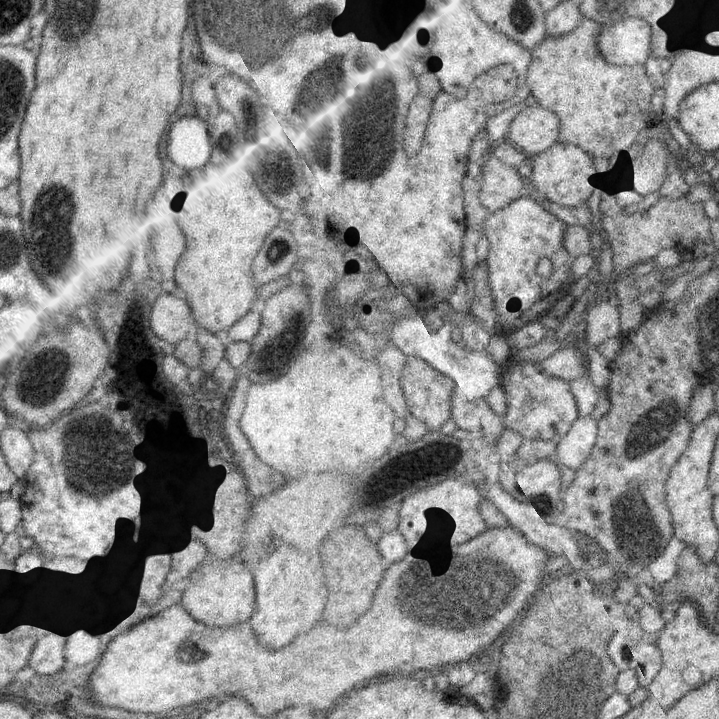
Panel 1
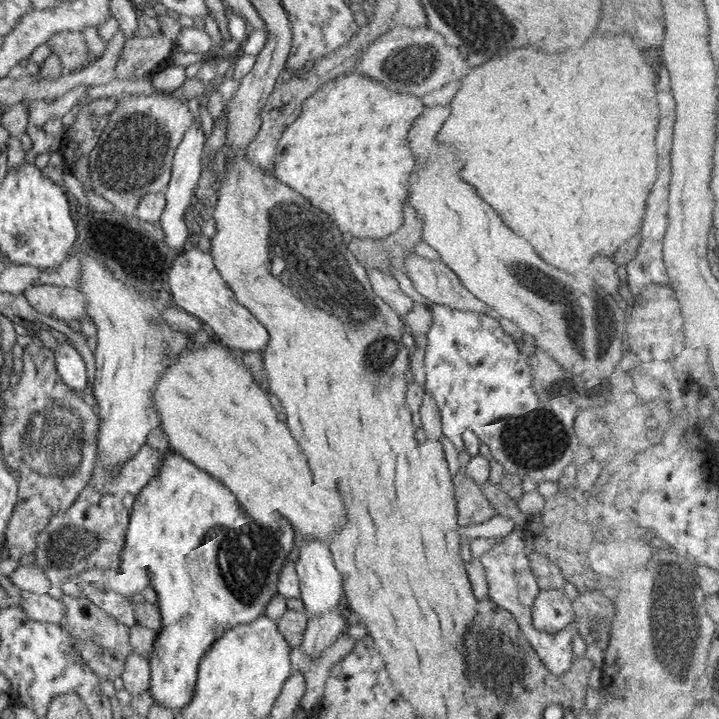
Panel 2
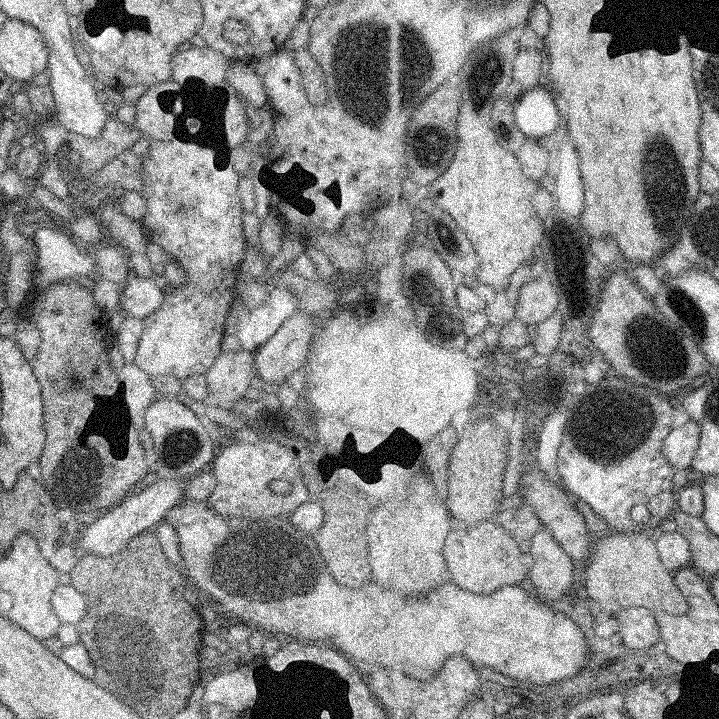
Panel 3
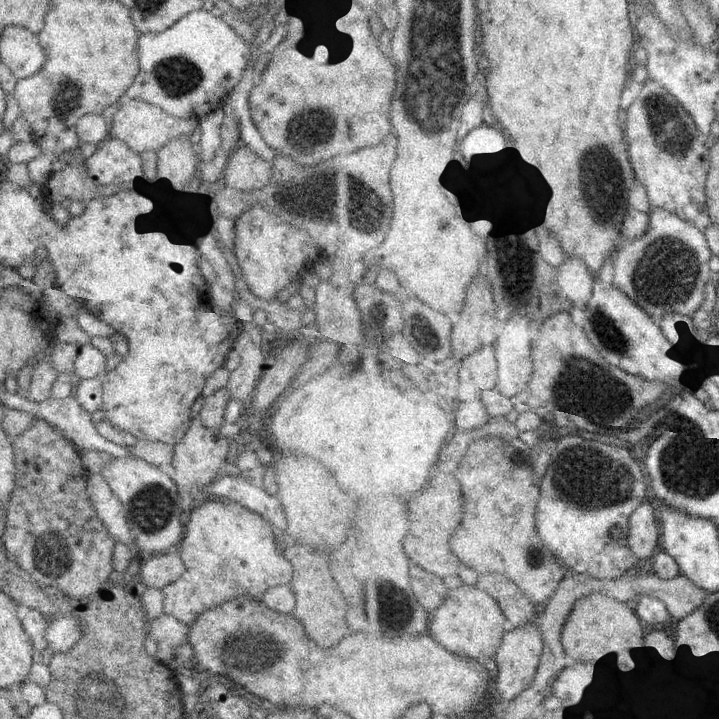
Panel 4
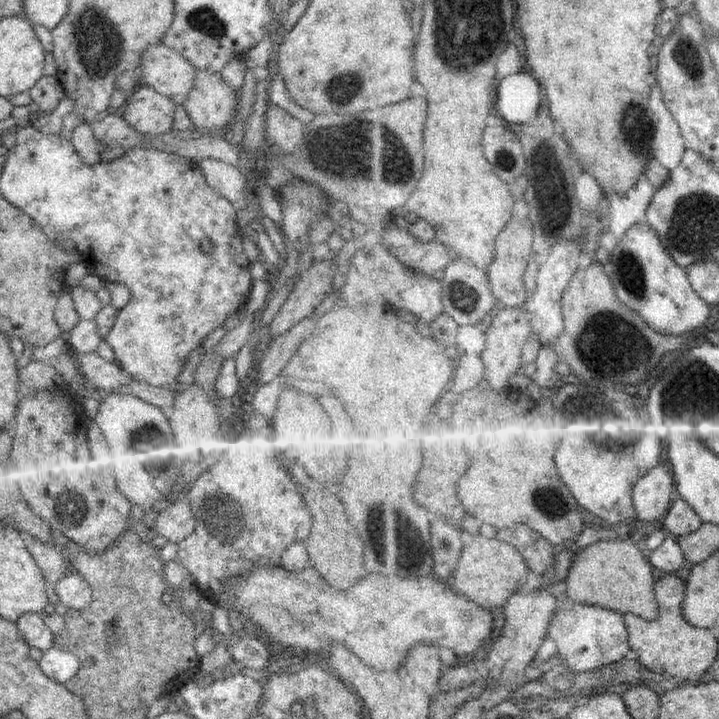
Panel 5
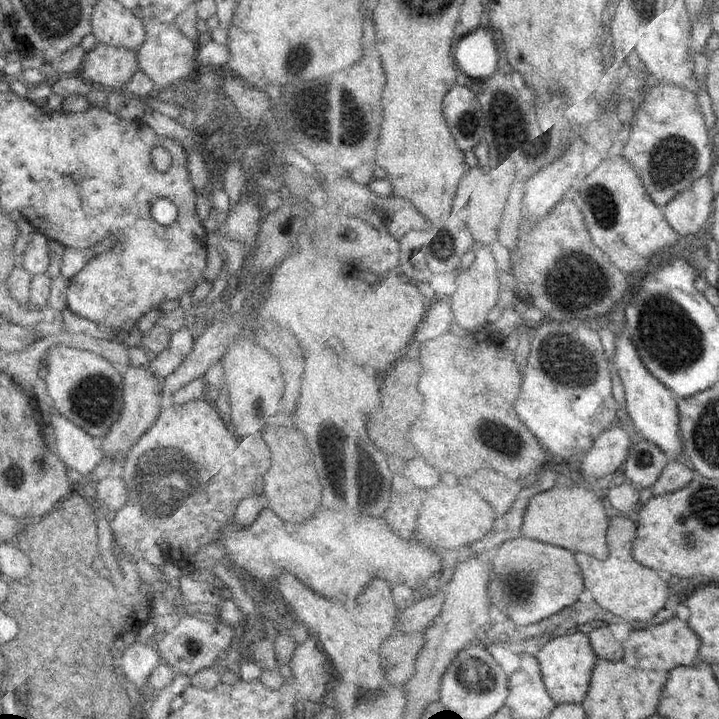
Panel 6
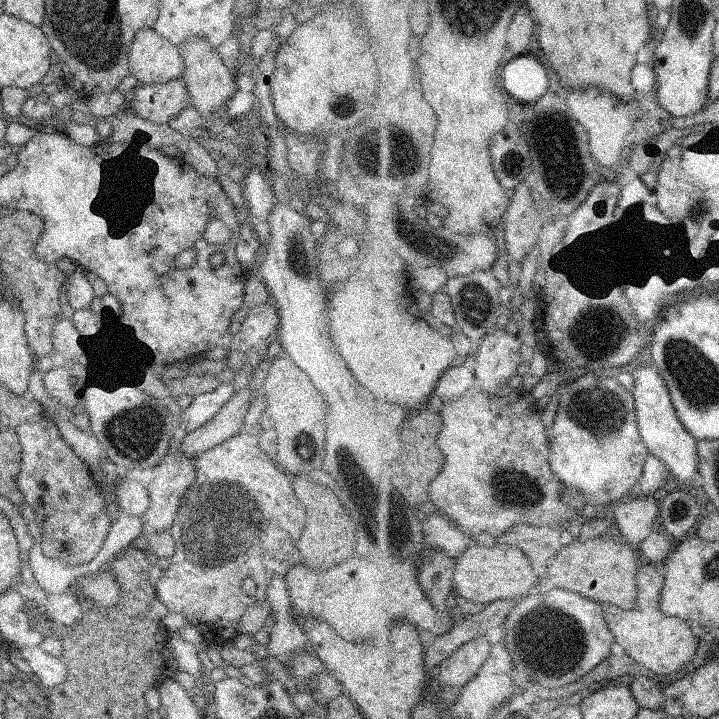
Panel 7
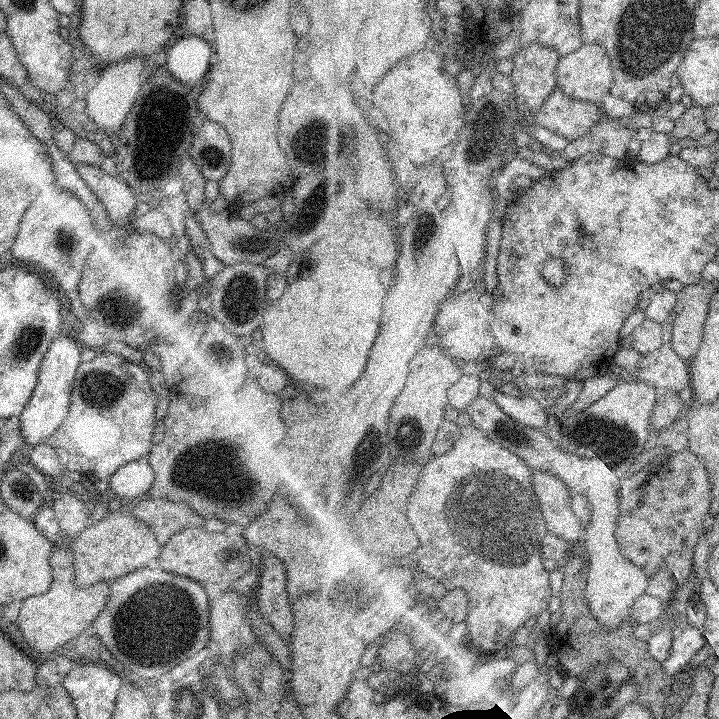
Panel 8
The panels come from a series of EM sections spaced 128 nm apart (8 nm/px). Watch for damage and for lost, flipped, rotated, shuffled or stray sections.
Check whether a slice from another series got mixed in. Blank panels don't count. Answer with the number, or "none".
2

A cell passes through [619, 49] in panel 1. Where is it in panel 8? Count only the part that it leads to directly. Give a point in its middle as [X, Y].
[713, 17]

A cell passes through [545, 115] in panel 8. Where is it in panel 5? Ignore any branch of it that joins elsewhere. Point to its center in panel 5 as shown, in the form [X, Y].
[150, 113]

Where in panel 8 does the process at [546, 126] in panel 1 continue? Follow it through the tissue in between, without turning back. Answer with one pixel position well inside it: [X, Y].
[586, 75]

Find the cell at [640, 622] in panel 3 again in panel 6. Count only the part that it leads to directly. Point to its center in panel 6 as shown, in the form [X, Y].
[534, 581]

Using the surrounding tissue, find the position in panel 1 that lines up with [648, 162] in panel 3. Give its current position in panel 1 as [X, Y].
[77, 175]

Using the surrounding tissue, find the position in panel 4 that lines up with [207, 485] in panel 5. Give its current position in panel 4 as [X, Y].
[189, 539]

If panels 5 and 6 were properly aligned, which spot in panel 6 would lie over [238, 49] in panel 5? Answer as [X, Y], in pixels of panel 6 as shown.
[198, 9]

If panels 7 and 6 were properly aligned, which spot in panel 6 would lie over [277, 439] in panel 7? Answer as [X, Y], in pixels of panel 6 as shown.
[226, 400]

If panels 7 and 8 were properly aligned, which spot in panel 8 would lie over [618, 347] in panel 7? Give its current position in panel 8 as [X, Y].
[88, 329]

